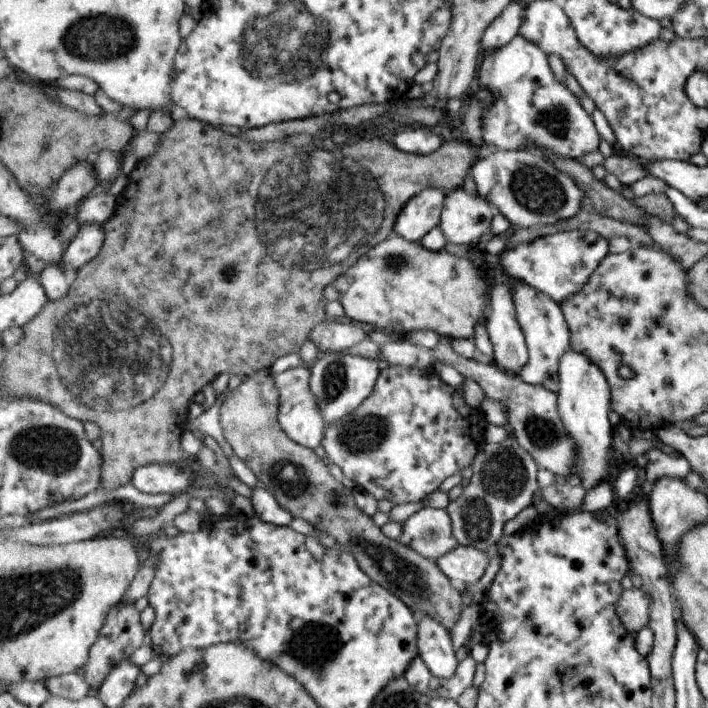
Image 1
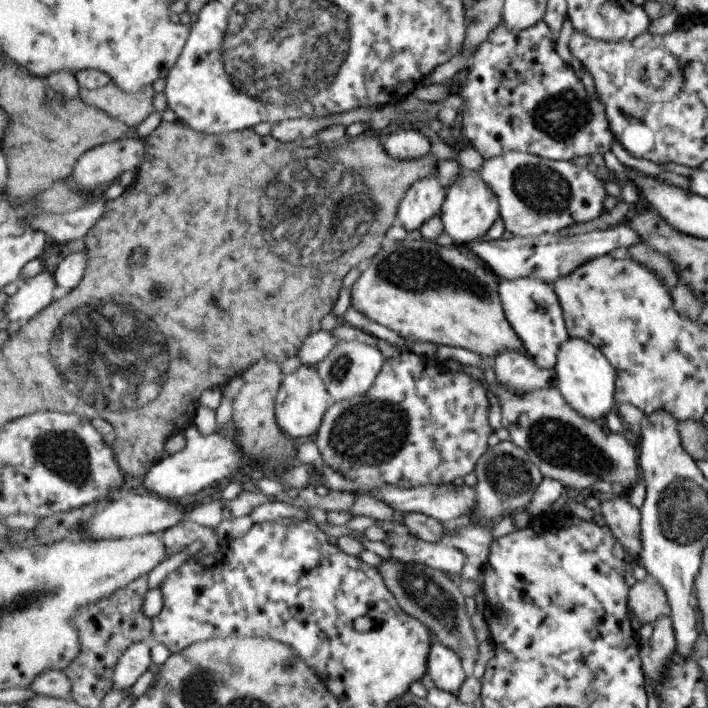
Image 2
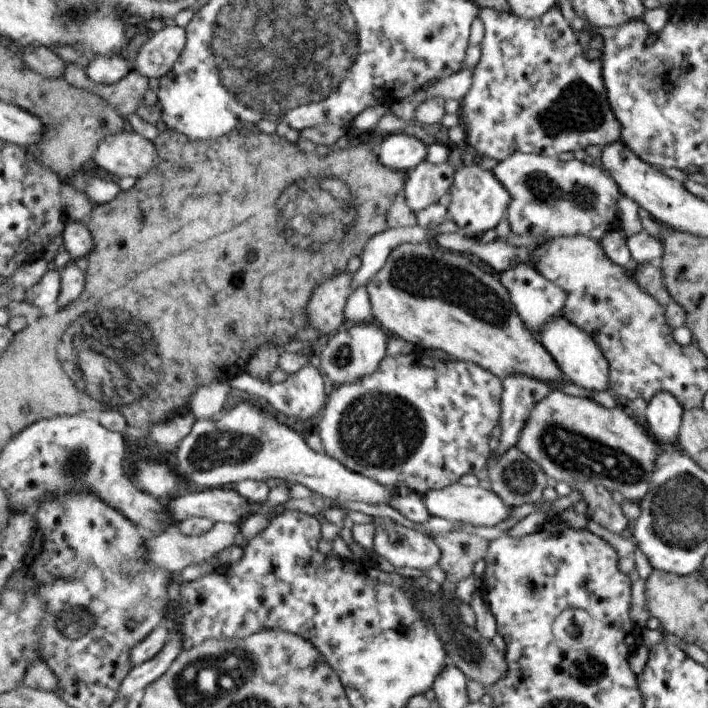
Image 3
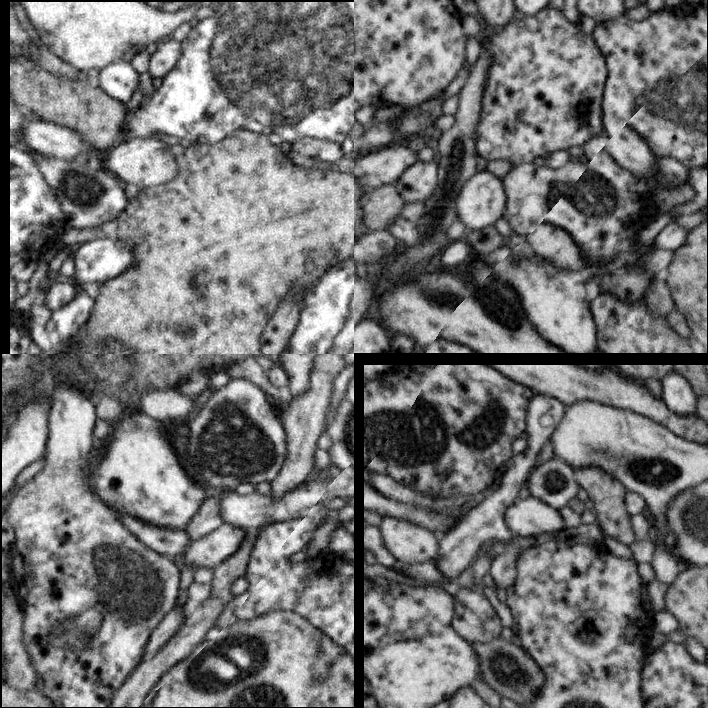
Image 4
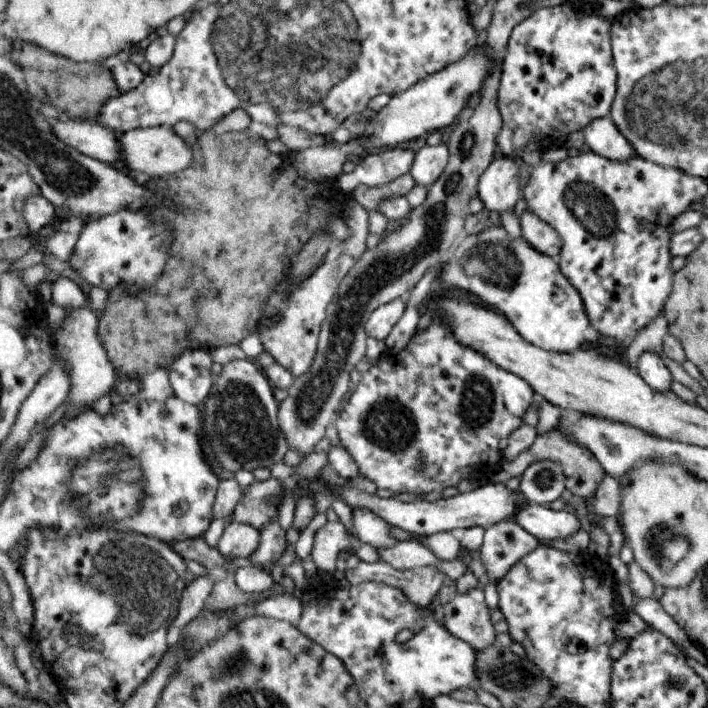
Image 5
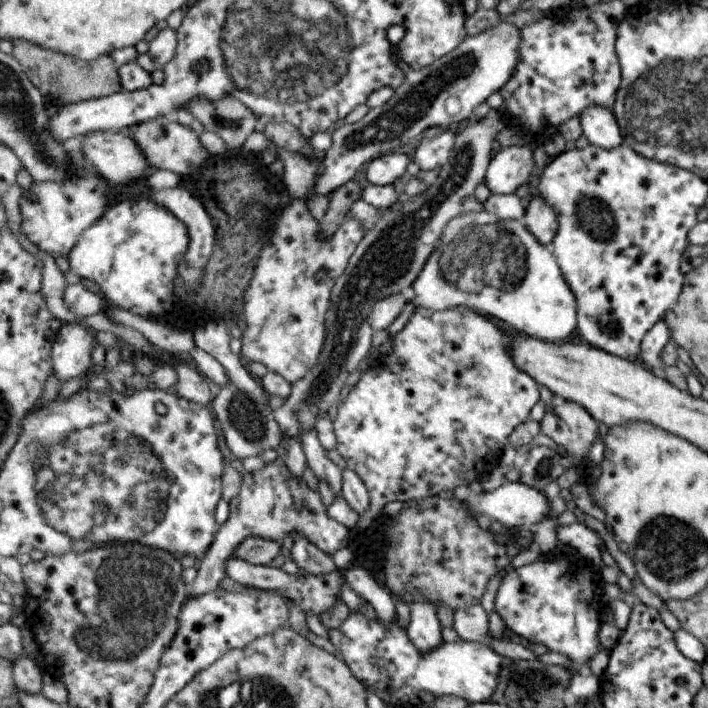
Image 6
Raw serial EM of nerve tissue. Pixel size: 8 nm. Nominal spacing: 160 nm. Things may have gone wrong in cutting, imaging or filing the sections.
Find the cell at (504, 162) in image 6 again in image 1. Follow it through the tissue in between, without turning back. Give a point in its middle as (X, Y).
(466, 217)

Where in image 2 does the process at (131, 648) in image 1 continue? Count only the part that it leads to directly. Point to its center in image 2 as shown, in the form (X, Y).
(108, 629)

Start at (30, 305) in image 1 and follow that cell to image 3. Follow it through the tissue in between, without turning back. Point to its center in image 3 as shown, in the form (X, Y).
(45, 296)

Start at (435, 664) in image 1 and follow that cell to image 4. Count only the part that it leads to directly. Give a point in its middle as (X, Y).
(466, 705)

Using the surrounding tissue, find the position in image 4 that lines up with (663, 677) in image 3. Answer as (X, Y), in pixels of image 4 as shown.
(679, 680)

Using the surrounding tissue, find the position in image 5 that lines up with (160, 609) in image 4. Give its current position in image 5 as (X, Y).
(165, 603)

